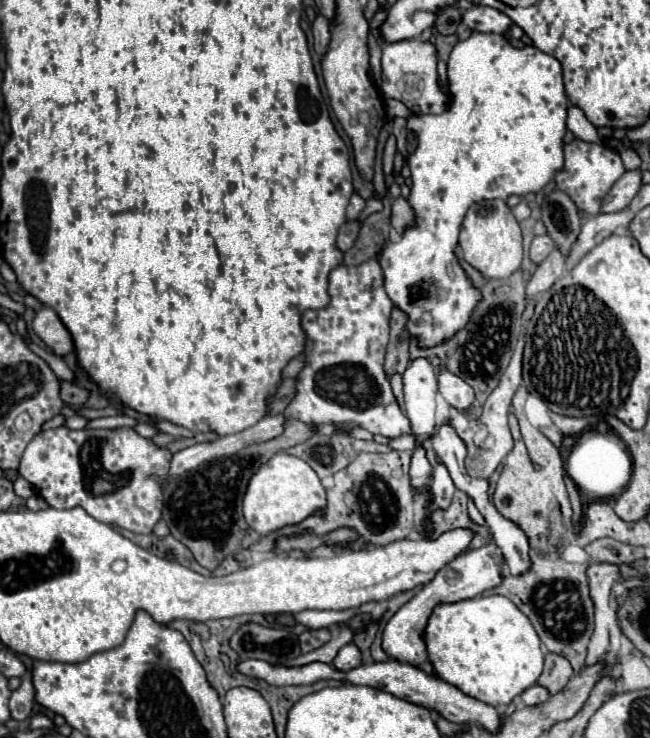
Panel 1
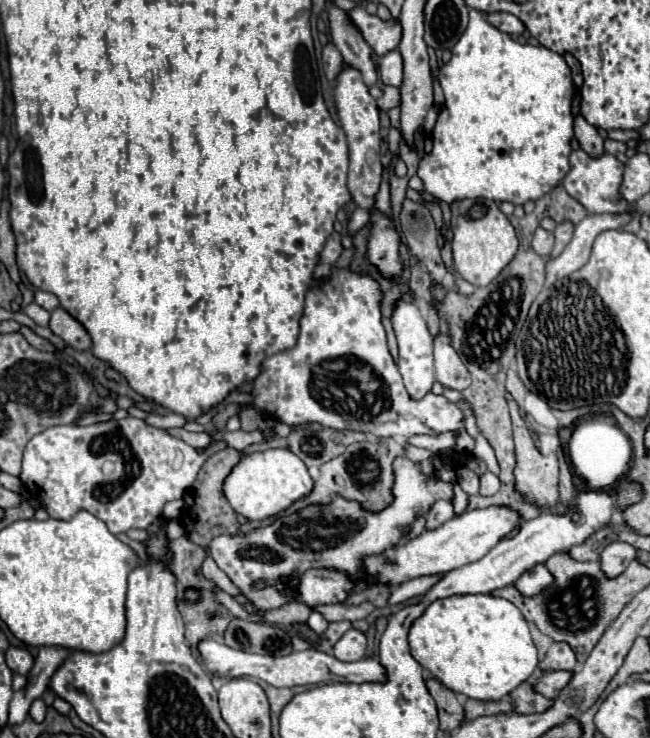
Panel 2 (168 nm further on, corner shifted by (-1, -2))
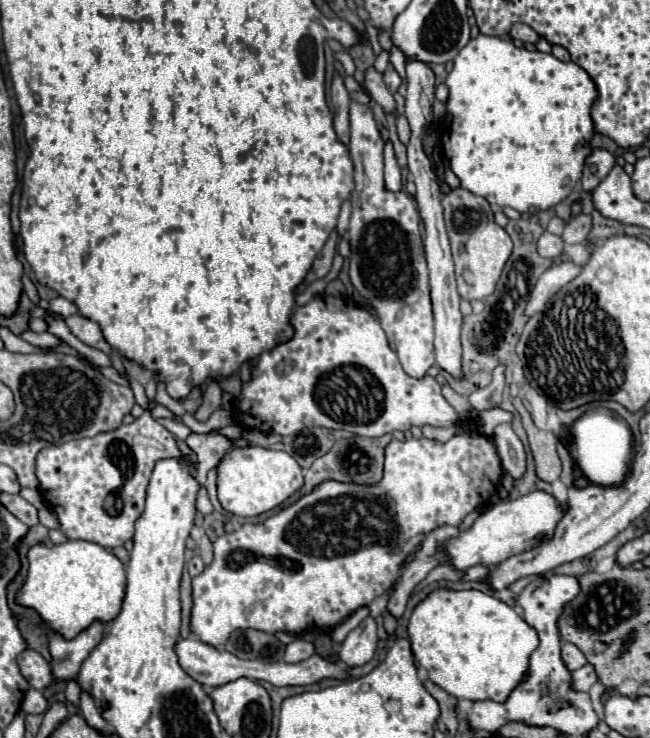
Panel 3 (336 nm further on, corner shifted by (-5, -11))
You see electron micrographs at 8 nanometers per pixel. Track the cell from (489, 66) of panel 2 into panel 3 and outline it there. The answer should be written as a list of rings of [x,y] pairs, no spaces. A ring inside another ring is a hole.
[[[478,35],[454,59],[454,69],[450,71],[450,75],[446,79],[446,85],[450,89],[448,103],[446,103],[448,118],[446,119],[446,133],[448,135],[442,137],[442,145],[444,145],[444,153],[446,153],[446,161],[448,161],[450,169],[460,177],[460,187],[472,191],[474,195],[486,197],[486,201],[490,205],[498,205],[498,207],[508,205],[508,207],[512,207],[520,213],[536,213],[536,211],[550,209],[550,207],[558,205],[560,201],[564,201],[572,193],[574,185],[580,181],[584,161],[592,153],[590,139],[594,135],[594,123],[592,123],[592,117],[590,117],[590,109],[592,109],[592,105],[598,97],[596,83],[590,79],[590,75],[580,65],[576,65],[574,61],[560,61],[552,53],[518,49],[510,39]]]

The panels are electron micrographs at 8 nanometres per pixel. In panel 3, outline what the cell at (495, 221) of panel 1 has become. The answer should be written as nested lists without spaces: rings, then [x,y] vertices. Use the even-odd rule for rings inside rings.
[[[462,187],[448,191],[442,197],[442,207],[444,207],[450,245],[452,245],[460,297],[466,301],[474,301],[492,295],[498,277],[502,273],[502,267],[512,253],[512,241],[508,233],[494,223],[494,215],[488,201]]]

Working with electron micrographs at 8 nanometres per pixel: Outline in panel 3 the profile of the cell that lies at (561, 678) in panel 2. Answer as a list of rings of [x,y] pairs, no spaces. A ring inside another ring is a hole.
[[[586,663],[584,667],[580,667],[578,671],[572,673],[572,681],[574,681],[574,689],[588,691],[598,681],[598,675],[596,675],[594,667],[590,667],[590,663]]]

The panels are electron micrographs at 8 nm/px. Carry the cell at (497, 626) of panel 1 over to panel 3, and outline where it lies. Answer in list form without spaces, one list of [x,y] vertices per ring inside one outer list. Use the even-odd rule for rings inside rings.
[[[438,587],[436,591],[428,593],[426,599],[422,599],[410,615],[408,639],[418,665],[424,667],[428,671],[430,681],[442,687],[446,693],[456,699],[492,699],[500,703],[506,701],[510,691],[518,687],[520,681],[526,679],[528,659],[538,647],[538,633],[534,631],[534,627],[530,627],[510,605],[478,589],[452,591]]]

